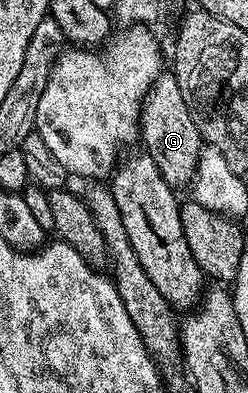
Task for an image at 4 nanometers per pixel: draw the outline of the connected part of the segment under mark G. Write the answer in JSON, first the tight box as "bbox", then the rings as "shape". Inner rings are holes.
{"bbox":[139,72,206,188],"shape":[[[163,72],[153,84],[142,107],[139,135],[142,142],[144,140],[143,149],[152,157],[154,164],[158,164],[158,172],[162,172],[166,184],[174,188],[187,187],[196,176],[200,154],[206,149],[206,143],[190,116],[186,96],[182,96],[175,74]]]}

